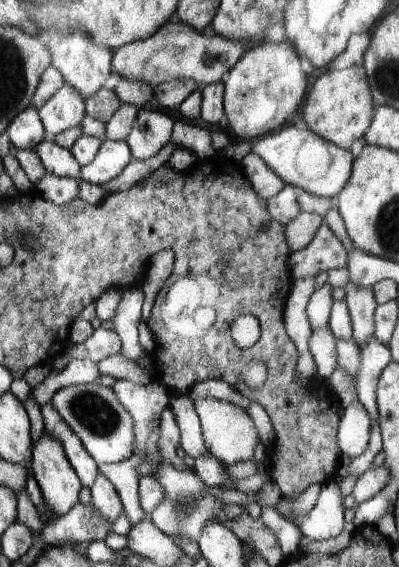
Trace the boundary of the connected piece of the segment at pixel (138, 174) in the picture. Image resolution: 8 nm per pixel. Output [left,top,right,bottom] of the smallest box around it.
[101,141,179,194]

